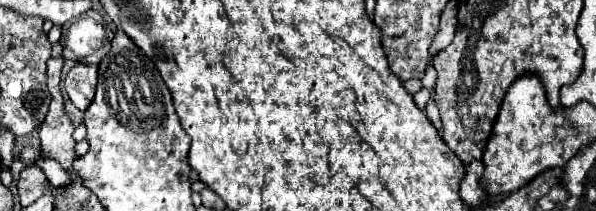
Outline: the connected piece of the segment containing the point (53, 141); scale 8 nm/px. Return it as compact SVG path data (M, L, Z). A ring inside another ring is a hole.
M51 58L47 62L47 76L49 76L49 92L51 92L51 106L47 112L45 122L39 127L41 149L44 156L57 160L67 172L71 172L71 164L77 158L73 148L73 124L63 110L63 96L59 90L59 76L61 76L63 58Z

